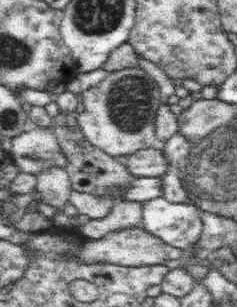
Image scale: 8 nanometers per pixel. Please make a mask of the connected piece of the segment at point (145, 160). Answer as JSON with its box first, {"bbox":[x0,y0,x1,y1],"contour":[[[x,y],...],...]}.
{"bbox":[125,148,169,177],"contour":[[[160,148],[135,151],[125,164],[128,171],[139,177],[161,177],[169,170],[169,161]]]}

